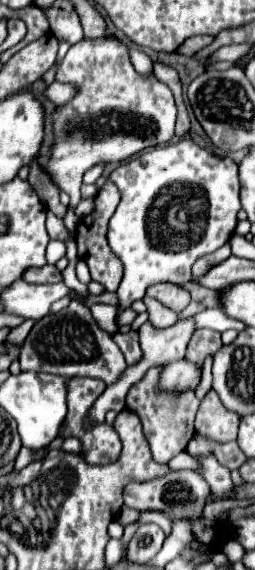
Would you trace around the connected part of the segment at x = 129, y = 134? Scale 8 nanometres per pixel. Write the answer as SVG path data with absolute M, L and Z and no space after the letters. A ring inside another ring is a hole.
M96 38L96 40L80 40L66 56L56 64L56 80L64 84L76 86L76 96L60 106L52 114L52 130L54 130L54 142L50 148L50 160L44 166L44 172L48 178L58 186L58 190L66 192L70 196L70 206L76 210L80 202L80 186L82 176L86 170L90 170L96 164L108 164L108 162L122 162L144 148L166 144L174 136L174 122L176 122L176 104L170 88L162 84L154 74L144 76L138 74L130 62L128 48L116 40L116 38Z

